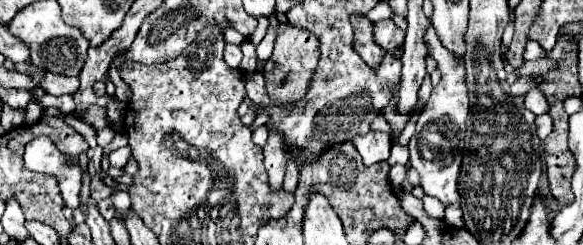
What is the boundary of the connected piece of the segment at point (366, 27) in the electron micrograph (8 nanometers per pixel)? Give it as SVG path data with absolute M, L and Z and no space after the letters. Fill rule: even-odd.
M353 16L353 26L355 26L355 48L359 56L369 62L369 66L377 66L383 50L373 42L373 32L371 32L371 20L367 16Z

